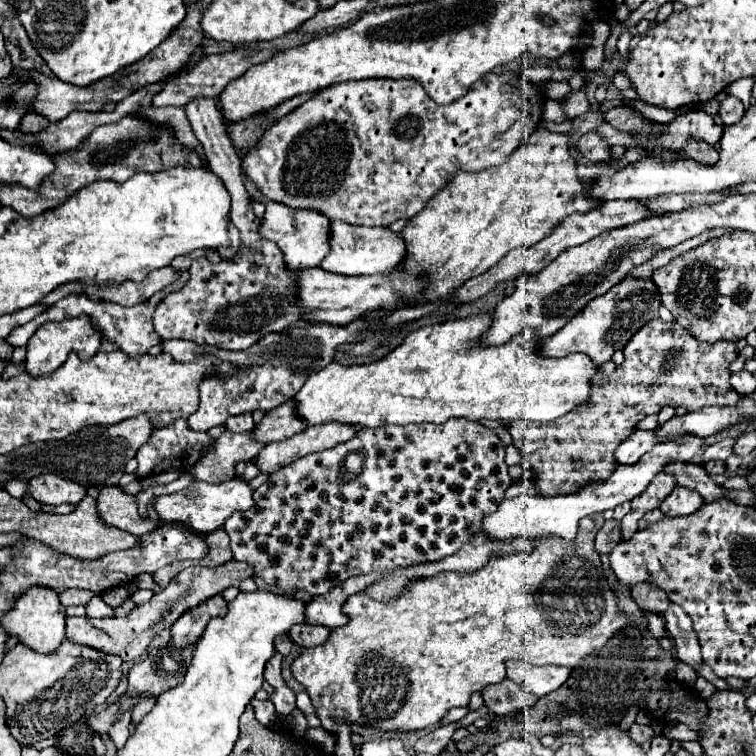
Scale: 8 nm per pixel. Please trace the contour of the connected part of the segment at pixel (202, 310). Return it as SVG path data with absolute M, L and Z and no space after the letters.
M264 240L258 248L242 244L240 252L220 264L212 264L204 256L192 262L188 284L168 294L154 310L154 328L160 338L190 340L222 350L246 350L262 336L302 320L302 312L296 304L296 276L294 270L284 266L280 248Z

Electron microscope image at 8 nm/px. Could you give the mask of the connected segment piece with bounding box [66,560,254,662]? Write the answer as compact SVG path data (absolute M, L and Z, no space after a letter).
M230 560L216 568L206 568L206 566L186 568L164 590L154 594L150 598L150 602L136 606L128 616L68 618L66 620L66 640L74 642L74 644L86 644L100 652L116 654L122 660L136 662L146 652L146 646L152 642L152 638L158 636L162 630L168 630L184 612L192 610L198 604L202 604L204 600L220 594L228 586L238 586L244 578L252 576L252 572L254 572L254 568L250 564L242 564L236 560Z

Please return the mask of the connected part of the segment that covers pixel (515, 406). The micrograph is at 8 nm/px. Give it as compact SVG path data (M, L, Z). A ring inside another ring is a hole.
M492 314L470 316L462 320L446 320L442 324L422 326L410 332L404 342L394 348L386 358L360 364L342 366L328 364L318 374L312 374L306 384L296 392L296 416L308 426L326 422L340 422L358 428L378 428L388 424L424 424L424 422L446 422L450 418L466 420L530 420L530 422L552 422L574 408L578 408L590 394L590 378L598 372L592 360L584 354L570 354L566 358L542 358L536 350L538 344L530 334L518 334L502 346L478 346L482 332L490 326Z

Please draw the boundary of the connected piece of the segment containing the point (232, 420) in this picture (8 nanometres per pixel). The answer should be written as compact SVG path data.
M240 414L240 416L230 416L226 420L226 428L232 432L250 432L254 428L252 414Z

